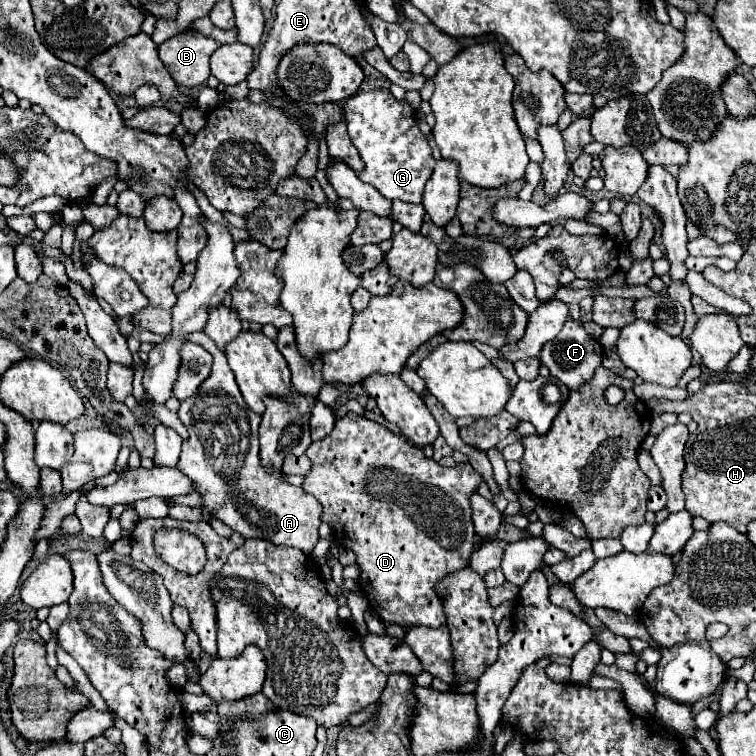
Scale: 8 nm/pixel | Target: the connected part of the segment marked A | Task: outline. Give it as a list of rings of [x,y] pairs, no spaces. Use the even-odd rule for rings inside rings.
[[[193,332],[185,338],[211,352],[213,368],[207,382],[193,396],[181,400],[177,410],[189,432],[189,438],[183,440],[177,468],[191,480],[193,490],[201,496],[201,508],[209,510],[211,518],[221,520],[243,538],[263,538],[277,546],[293,546],[311,554],[319,540],[319,502],[303,488],[289,484],[283,472],[261,466],[257,434],[261,416],[245,404],[225,354],[205,332]]]

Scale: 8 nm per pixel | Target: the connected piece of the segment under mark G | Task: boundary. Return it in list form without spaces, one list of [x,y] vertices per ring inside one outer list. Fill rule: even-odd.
[[[375,90],[349,98],[343,106],[343,114],[353,146],[359,150],[365,164],[365,168],[357,172],[357,178],[371,184],[387,200],[421,204],[423,188],[433,174],[435,160],[427,138],[417,128],[413,108],[405,100],[393,98],[389,90]]]

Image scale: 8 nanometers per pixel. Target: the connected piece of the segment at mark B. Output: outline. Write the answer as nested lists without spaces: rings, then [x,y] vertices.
[[[187,30],[159,44],[157,50],[171,78],[179,86],[193,88],[197,84],[205,84],[205,80],[209,78],[209,58],[217,50],[217,46],[217,40],[197,30]]]

